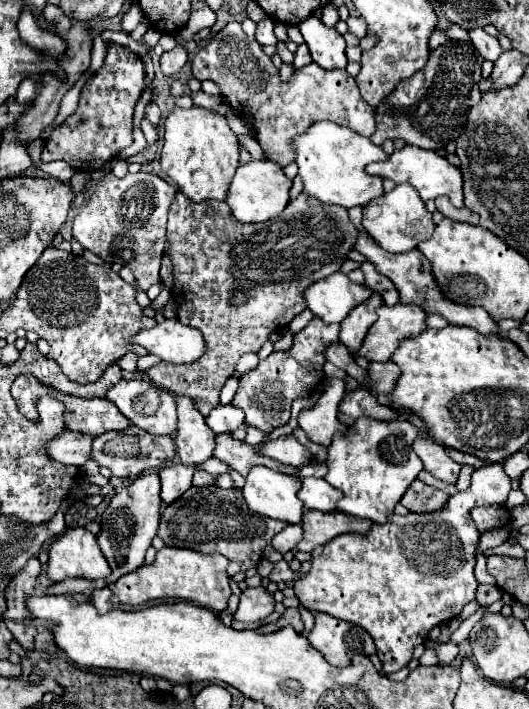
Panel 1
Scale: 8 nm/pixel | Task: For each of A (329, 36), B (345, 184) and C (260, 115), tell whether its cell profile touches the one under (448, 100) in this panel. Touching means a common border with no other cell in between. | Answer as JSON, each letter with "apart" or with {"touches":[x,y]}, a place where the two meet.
{"A":"apart","B":{"touches":[374,142]},"C":{"touches":[375,122]}}

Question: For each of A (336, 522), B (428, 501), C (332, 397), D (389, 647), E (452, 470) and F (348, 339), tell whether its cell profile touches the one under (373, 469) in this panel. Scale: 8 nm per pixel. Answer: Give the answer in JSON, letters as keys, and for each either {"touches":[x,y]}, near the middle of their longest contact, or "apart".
{"A":{"touches":[355,516]},"B":{"touches":[406,489]},"C":{"touches":[335,435]},"D":{"touches":[384,521]},"E":{"touches":[417,454]},"F":"apart"}

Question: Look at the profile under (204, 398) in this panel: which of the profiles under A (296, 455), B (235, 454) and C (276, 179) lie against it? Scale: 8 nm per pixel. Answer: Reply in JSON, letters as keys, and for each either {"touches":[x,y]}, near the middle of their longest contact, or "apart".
{"A":"apart","B":"apart","C":{"touches":[252,223]}}

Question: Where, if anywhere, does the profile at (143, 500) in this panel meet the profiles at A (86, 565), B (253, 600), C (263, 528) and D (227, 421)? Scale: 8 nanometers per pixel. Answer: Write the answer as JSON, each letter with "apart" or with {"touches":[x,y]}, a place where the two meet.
{"A":{"touches":[92,579]},"B":"apart","C":{"touches":[158,525]},"D":"apart"}

